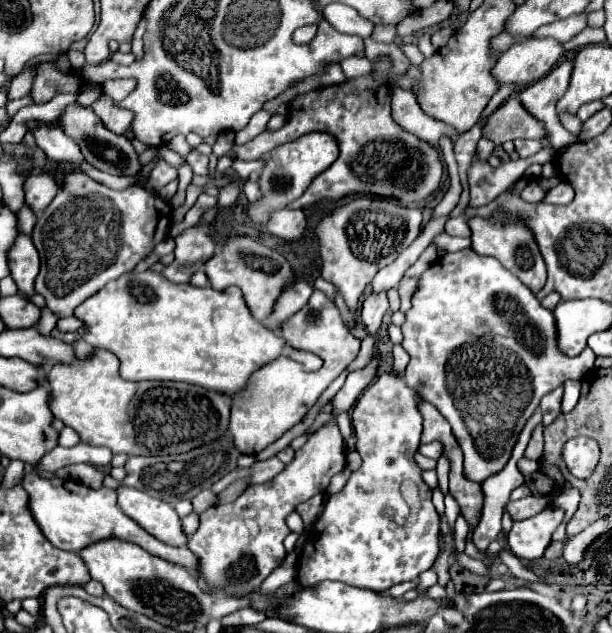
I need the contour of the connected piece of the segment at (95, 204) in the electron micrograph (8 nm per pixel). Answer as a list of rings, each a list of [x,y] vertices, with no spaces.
[[[81,171],[65,175],[63,187],[39,215],[31,235],[41,257],[37,293],[45,297],[47,307],[59,317],[73,315],[75,307],[91,293],[131,271],[167,237],[169,217],[171,205],[143,187],[113,191]]]

